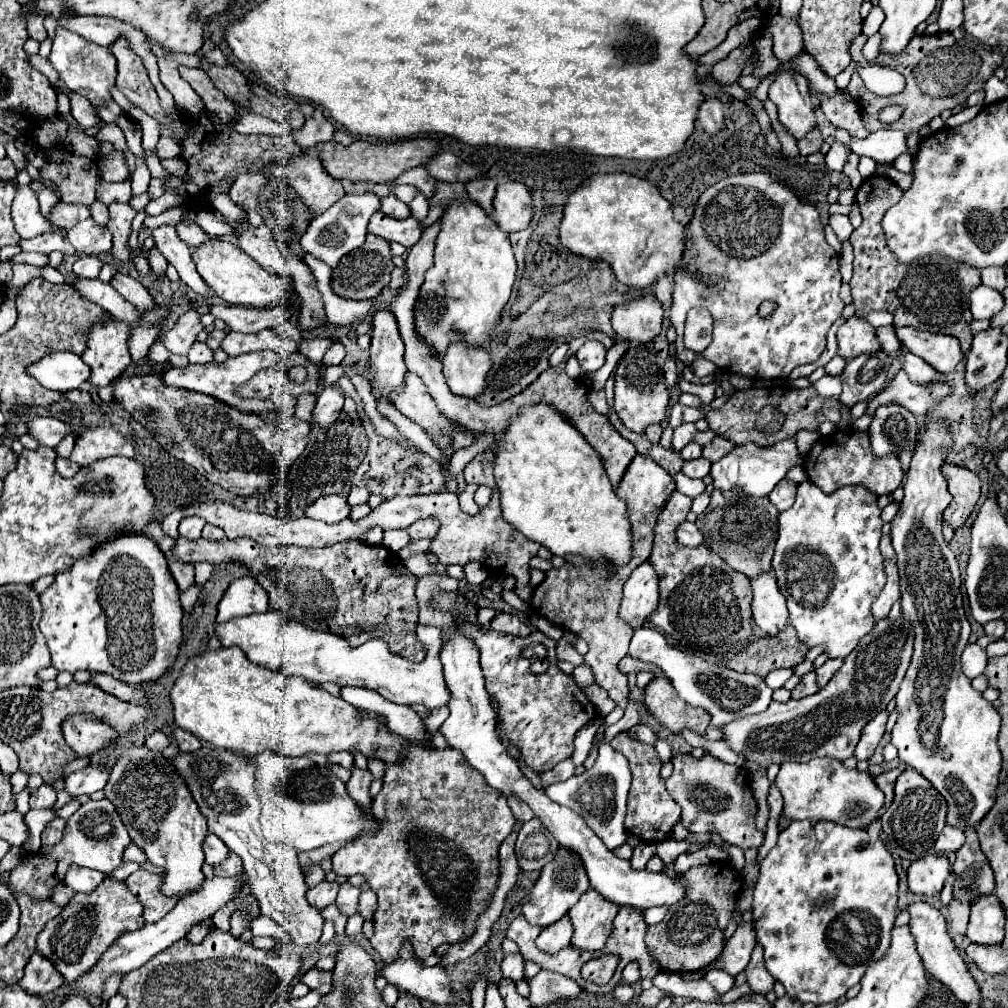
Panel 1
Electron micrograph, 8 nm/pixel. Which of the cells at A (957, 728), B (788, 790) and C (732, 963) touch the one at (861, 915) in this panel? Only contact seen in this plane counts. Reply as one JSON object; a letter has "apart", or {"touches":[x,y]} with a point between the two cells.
{"A":"apart","B":{"touches":[830,821]},"C":{"touches":[755,931]}}

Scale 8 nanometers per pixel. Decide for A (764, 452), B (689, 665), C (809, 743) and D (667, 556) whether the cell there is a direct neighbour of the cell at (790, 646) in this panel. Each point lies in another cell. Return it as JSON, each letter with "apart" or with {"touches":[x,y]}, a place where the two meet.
{"A":"apart","B":{"touches":[742,672]},"C":"apart","D":{"touches":[738,653]}}

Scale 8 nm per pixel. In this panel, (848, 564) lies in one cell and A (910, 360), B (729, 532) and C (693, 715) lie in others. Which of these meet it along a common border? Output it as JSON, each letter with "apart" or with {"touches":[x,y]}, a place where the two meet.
{"A":"apart","B":{"touches":[775,541]},"C":"apart"}

